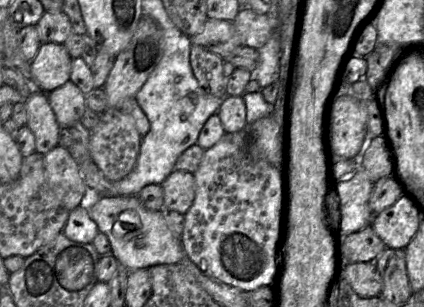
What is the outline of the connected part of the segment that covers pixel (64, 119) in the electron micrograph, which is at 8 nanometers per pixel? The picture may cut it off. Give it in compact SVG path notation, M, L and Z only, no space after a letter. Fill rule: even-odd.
M70 80L48 93L48 98L61 128L74 126L85 113L85 95Z

